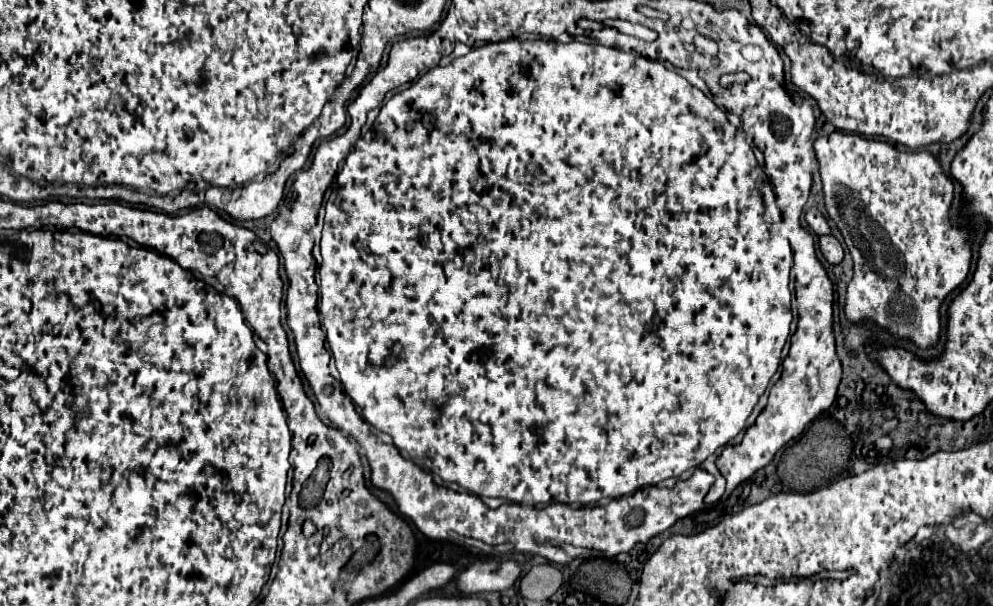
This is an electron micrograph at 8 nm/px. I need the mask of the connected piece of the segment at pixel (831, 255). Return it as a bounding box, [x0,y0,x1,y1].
[819,235,843,265]

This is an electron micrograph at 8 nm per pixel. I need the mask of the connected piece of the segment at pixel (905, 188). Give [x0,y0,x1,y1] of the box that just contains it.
[813,131,975,349]

